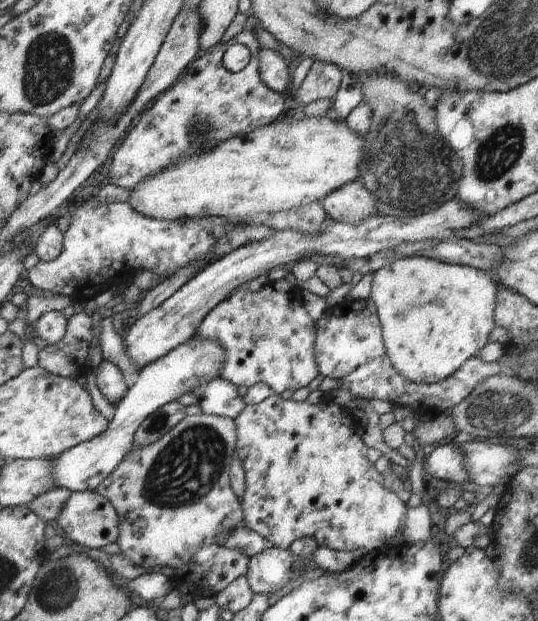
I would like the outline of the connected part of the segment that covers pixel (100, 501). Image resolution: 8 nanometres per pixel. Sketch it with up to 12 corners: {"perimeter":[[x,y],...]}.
{"perimeter":[[75,491],[55,524],[72,542],[117,542],[118,513],[96,491]]}

